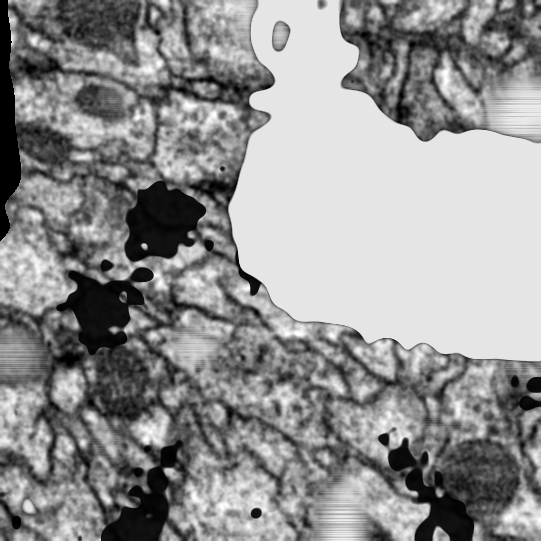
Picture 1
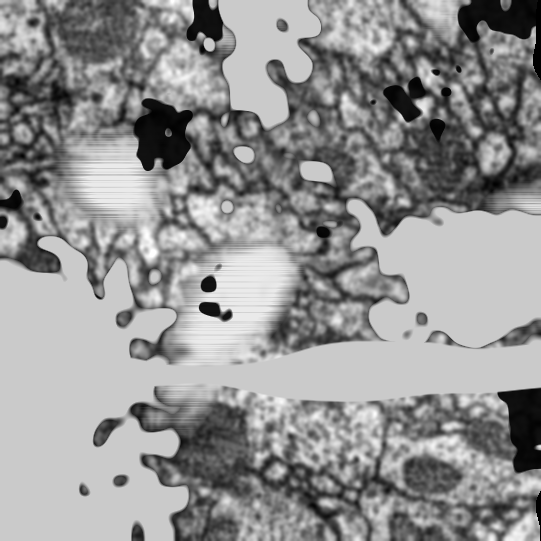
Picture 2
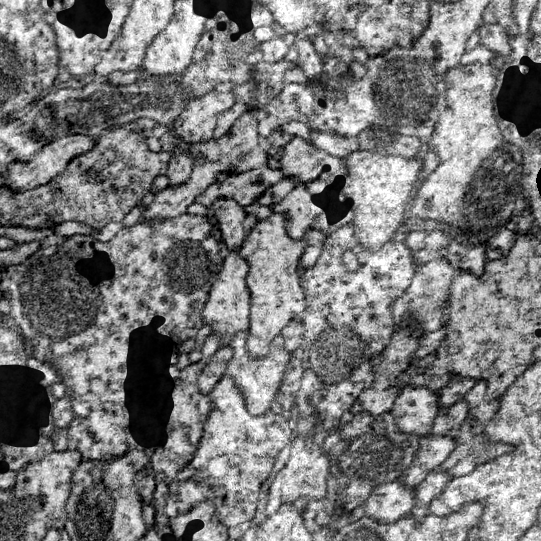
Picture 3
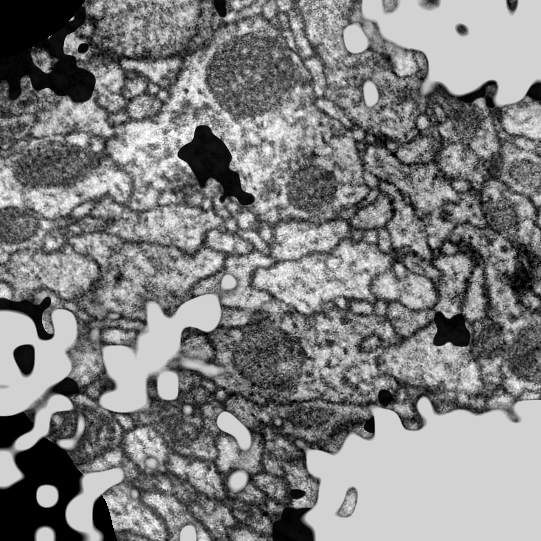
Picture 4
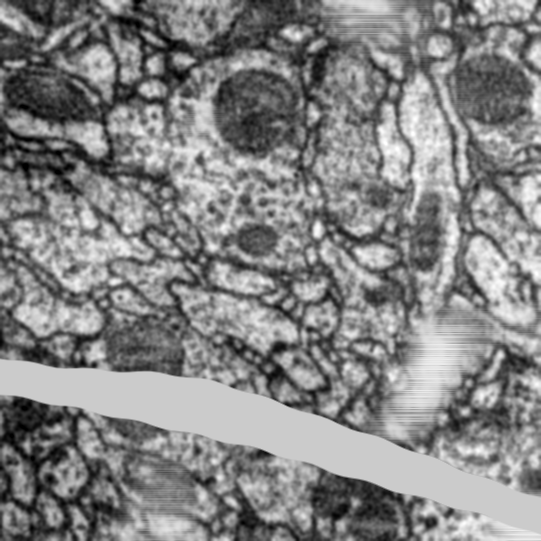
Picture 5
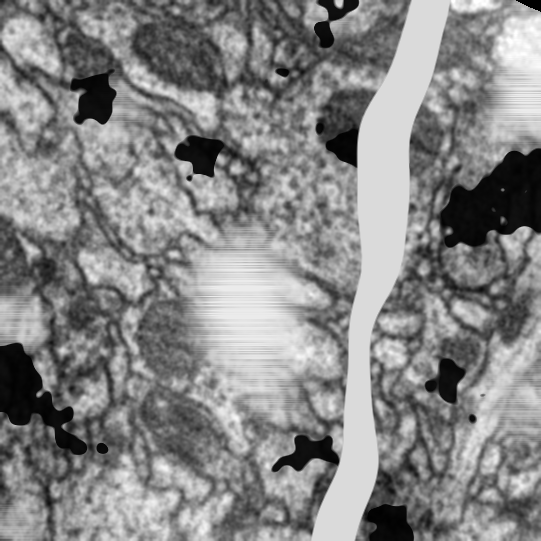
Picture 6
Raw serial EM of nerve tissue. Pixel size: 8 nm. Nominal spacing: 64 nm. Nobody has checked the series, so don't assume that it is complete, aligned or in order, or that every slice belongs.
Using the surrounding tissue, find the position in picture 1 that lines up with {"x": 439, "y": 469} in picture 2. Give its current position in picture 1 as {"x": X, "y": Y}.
{"x": 95, "y": 110}

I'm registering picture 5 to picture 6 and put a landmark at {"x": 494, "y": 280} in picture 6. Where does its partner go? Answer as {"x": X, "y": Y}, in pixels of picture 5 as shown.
{"x": 389, "y": 216}

